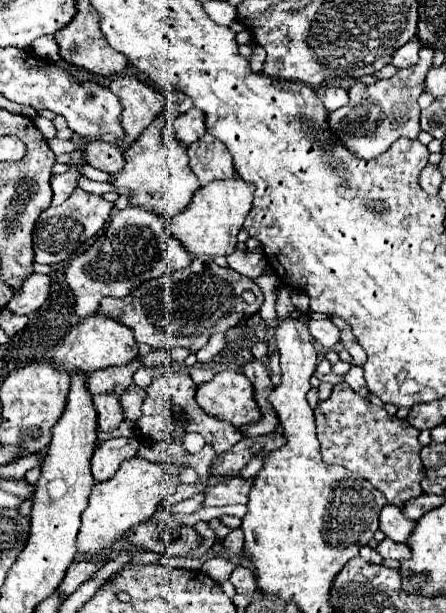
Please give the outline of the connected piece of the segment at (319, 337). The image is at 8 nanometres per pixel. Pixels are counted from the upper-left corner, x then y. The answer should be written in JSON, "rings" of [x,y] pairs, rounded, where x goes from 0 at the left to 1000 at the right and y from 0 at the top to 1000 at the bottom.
{"rings":[[[697,520],[693,524],[693,540],[697,540],[702,553],[715,563],[724,563],[729,569],[751,569],[756,560],[760,560],[760,537],[738,520],[720,520],[720,524]]]}

